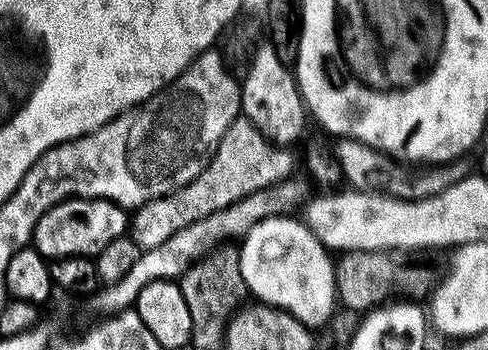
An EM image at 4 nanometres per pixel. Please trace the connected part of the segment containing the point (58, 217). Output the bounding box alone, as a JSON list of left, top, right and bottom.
[32,198,128,258]

